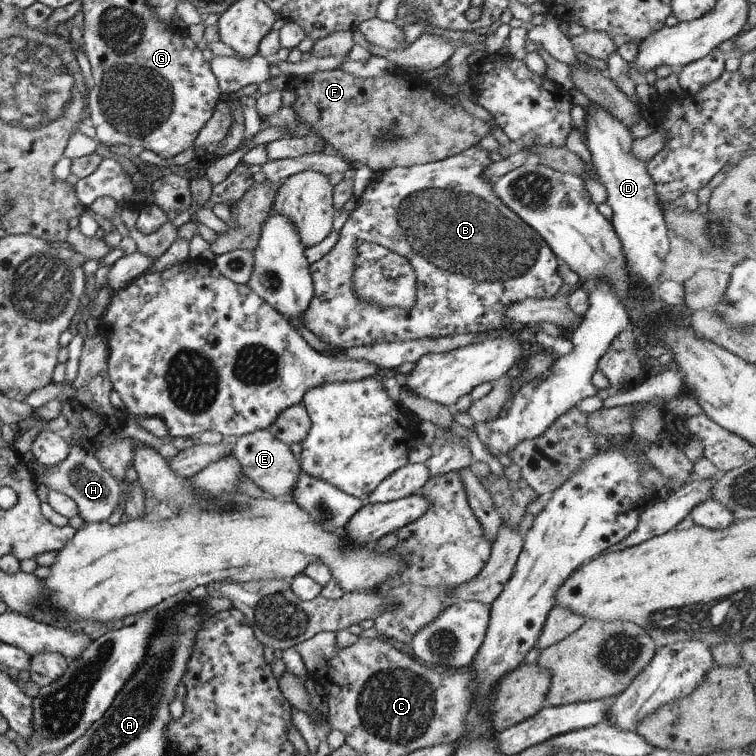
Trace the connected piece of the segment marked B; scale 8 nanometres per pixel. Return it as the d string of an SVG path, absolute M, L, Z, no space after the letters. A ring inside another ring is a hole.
M473 145L466 148L459 154L450 156L449 158L425 163L422 165L413 165L410 167L393 167L386 171L377 172L370 180L362 195L357 199L356 207L345 220L342 228L338 233L338 238L334 247L319 260L311 263L308 266L312 280L312 297L309 304L302 314L302 324L311 334L314 334L318 339L326 342L331 347L339 349L348 349L349 347L358 347L368 345L376 341L387 341L390 343L410 341L420 338L437 338L450 337L451 335L460 334L481 334L487 330L509 330L512 325L508 324L506 319L506 310L509 305L513 305L517 301L522 301L526 298L534 299L553 299L559 286L561 286L561 278L557 275L557 265L559 260L554 255L554 252L547 246L547 243L537 234L526 222L523 222L510 208L507 208L494 195L492 189L493 180L484 177L484 170L492 163L489 159L489 151ZM361 243L375 243L387 248L391 252L397 253L399 256L406 258L416 276L416 289L414 301L411 308L405 310L403 307L381 307L377 303L361 300L354 293L352 283L352 274L354 270L354 259L356 258L356 249Z

